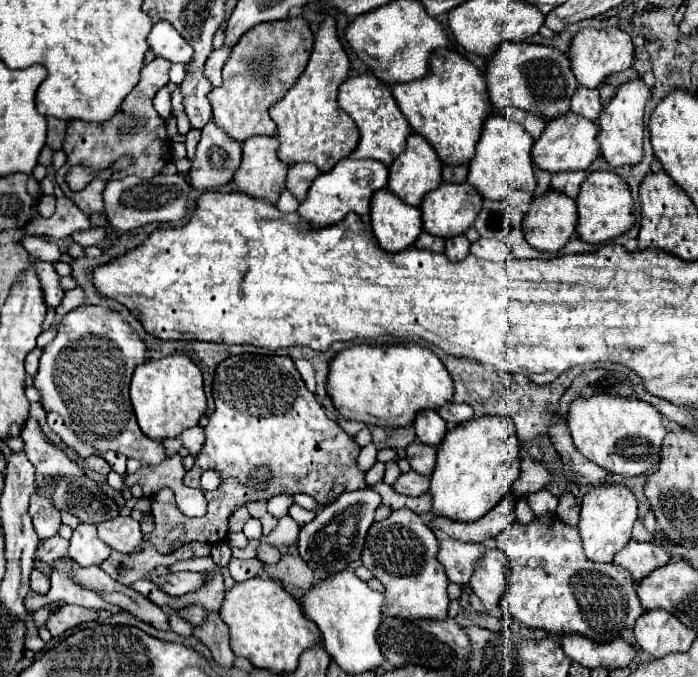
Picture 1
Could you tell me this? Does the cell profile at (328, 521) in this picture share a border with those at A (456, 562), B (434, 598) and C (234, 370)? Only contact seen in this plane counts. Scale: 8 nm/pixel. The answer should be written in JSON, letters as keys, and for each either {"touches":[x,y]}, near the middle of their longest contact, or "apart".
{"A":"apart","B":{"touches":[364,539]},"C":{"touches":[357,489]}}

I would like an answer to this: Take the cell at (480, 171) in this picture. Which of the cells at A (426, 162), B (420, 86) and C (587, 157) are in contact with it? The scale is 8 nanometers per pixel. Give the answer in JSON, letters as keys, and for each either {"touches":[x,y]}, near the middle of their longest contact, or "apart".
{"A":"apart","B":{"touches":[480,136]},"C":{"touches":[530,155]}}

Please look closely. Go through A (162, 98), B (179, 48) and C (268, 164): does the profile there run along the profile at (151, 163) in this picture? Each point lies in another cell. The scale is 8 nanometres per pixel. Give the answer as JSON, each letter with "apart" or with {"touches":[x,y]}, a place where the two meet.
{"A":{"touches":[153,105]},"B":{"touches":[164,58]},"C":"apart"}

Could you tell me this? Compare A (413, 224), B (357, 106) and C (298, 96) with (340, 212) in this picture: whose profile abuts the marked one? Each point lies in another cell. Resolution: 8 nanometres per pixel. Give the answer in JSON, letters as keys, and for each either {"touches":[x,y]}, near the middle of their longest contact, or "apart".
{"A":{"touches":[371,198]},"B":{"touches":[371,158]},"C":{"touches":[333,165]}}

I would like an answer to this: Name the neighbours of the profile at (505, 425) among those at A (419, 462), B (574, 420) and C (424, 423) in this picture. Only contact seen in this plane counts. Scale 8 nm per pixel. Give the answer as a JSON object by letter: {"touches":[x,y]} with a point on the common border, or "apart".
{"A":{"touches":[435,462]},"B":"apart","C":{"touches":[443,438]}}

